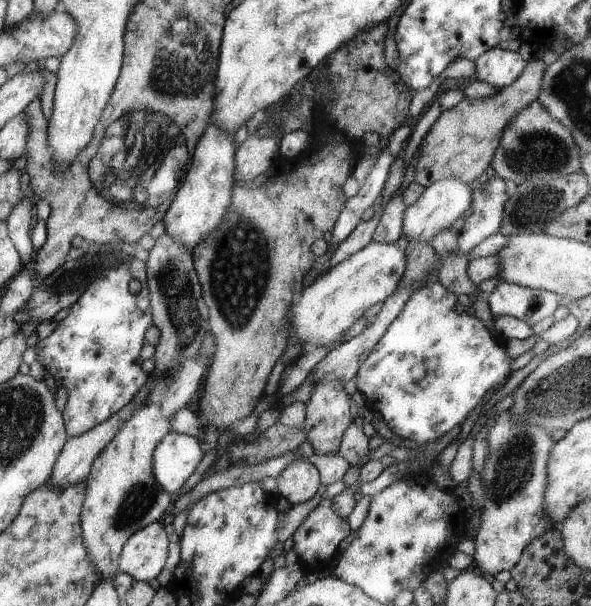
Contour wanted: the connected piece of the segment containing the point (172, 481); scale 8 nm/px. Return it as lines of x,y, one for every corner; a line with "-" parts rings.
171,431
154,452
154,476
174,497
201,463
203,450
197,440
197,437

